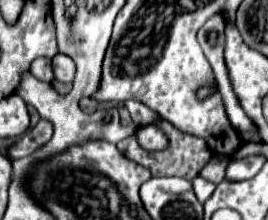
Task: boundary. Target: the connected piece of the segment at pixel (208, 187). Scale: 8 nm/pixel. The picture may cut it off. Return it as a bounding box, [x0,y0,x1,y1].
[193,177,215,203]

